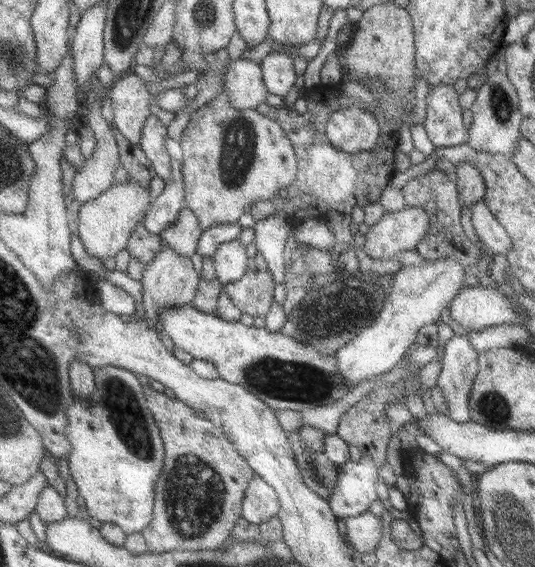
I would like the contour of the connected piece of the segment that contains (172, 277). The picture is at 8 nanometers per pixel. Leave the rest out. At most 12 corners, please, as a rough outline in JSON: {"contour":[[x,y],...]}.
{"contour":[[168,246],[145,266],[144,316],[192,304],[193,260]]}

